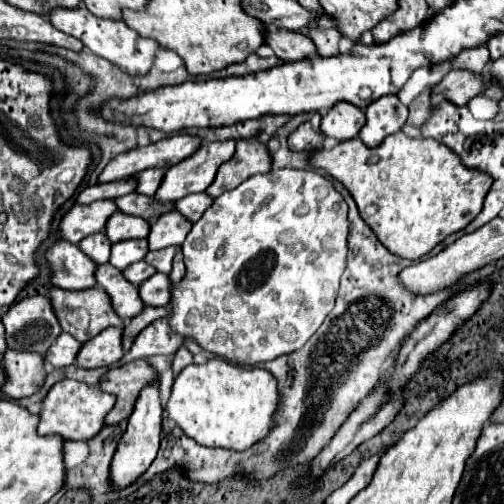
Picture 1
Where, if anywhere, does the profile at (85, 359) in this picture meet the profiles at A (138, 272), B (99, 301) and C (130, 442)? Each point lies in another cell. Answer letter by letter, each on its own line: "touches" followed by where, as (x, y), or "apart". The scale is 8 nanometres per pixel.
A: apart
B: touches (101, 331)
C: apart

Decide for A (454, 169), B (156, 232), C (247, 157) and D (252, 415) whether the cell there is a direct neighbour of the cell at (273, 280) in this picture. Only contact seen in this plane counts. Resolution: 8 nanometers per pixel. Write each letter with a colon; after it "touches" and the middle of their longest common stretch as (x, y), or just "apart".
A: touches (323, 173)
B: touches (187, 235)
C: touches (242, 182)
D: touches (238, 364)

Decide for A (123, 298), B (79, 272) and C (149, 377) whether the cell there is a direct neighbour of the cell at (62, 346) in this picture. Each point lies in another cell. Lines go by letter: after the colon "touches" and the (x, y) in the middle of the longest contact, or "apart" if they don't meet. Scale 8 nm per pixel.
A: apart
B: apart
C: apart

